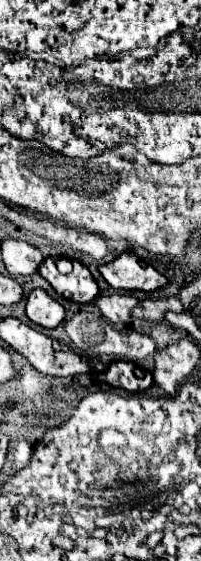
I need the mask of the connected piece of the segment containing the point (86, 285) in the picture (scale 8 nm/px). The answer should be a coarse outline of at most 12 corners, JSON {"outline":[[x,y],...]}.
{"outline":[[46,259],[38,271],[52,289],[74,301],[92,303],[100,289],[90,269],[72,261],[62,275],[58,259]]}

